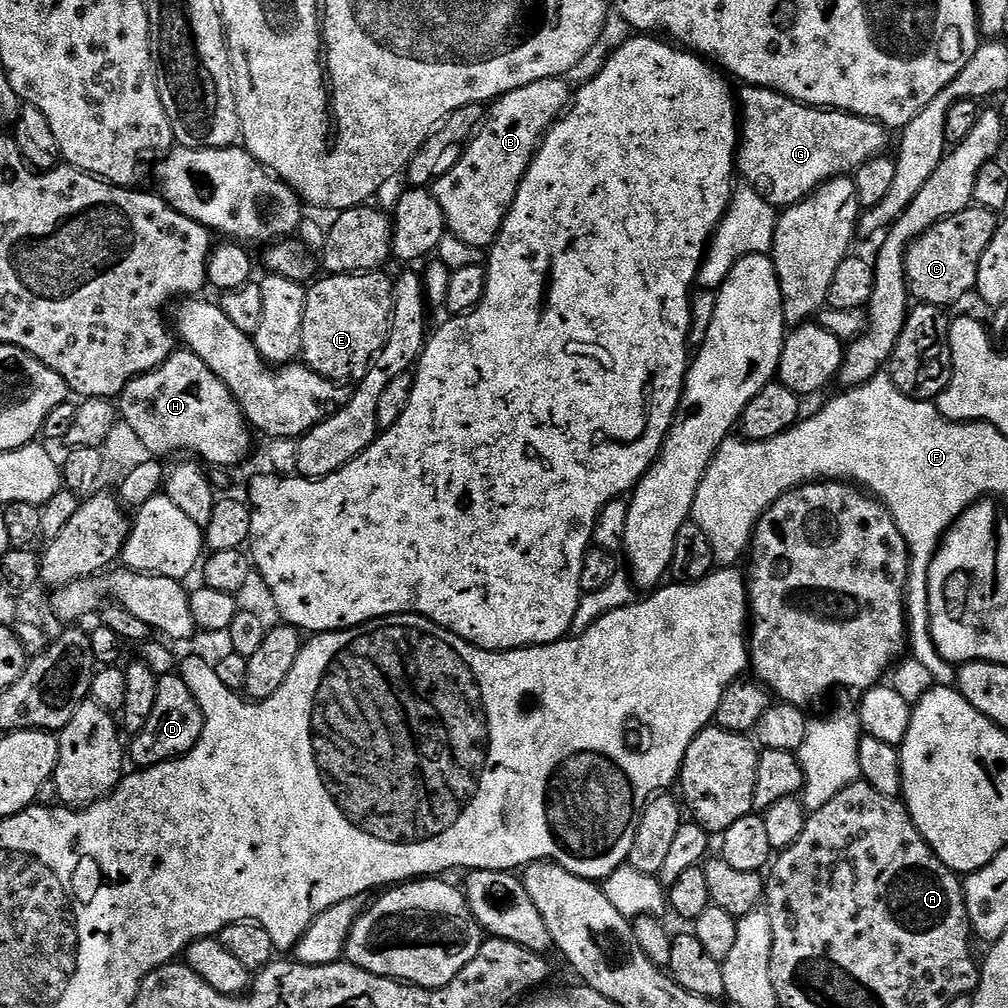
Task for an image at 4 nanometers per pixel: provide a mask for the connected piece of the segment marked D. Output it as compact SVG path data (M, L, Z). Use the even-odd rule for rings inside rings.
M178 674L161 676L158 679L158 694L154 697L154 710L150 710L150 718L146 718L146 726L131 737L132 745L127 745L126 752L137 769L153 768L155 764L165 764L190 751L202 734L202 710L198 702L194 702L194 694L190 694L190 686Z

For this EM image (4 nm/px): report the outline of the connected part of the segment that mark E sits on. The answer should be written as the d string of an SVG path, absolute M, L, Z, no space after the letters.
M377 270L350 272L346 276L328 274L325 280L317 279L307 289L300 356L310 370L337 382L359 382L365 376L384 348L392 321L393 277L386 273Z

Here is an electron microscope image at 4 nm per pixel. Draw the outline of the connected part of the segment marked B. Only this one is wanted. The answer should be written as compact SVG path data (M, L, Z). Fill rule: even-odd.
M550 77L510 90L487 109L483 124L463 145L457 164L430 185L451 235L462 238L466 246L491 249L544 135L568 111L573 99L567 79Z

